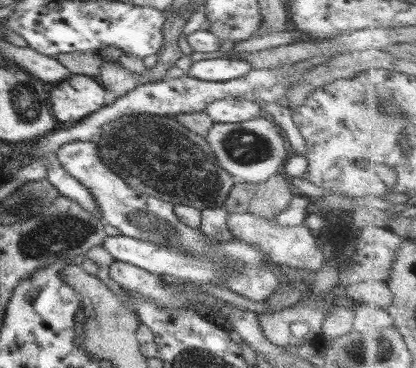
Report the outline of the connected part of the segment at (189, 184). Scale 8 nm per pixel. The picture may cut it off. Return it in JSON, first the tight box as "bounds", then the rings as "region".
{"bounds":[95,113,236,212],"region":[[[143,113],[115,117],[109,123],[101,125],[101,139],[95,143],[103,164],[113,170],[136,194],[156,196],[158,200],[169,202],[172,206],[189,206],[199,212],[222,208],[236,181],[219,166],[205,139],[183,127],[173,117]]]}

